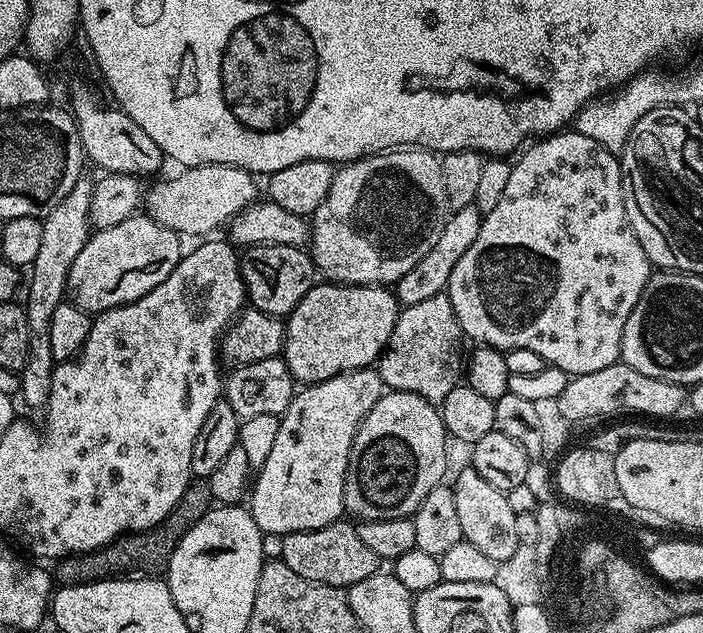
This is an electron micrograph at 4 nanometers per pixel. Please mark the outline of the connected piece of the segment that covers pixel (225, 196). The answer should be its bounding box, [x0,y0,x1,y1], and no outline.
[146,164,257,238]

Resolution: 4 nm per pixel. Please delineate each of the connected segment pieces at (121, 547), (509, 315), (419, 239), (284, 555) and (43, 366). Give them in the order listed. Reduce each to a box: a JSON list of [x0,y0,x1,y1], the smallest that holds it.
[[54,479,214,585],[446,130,654,377],[310,146,450,286],[279,518,382,590],[19,178,93,409]]

